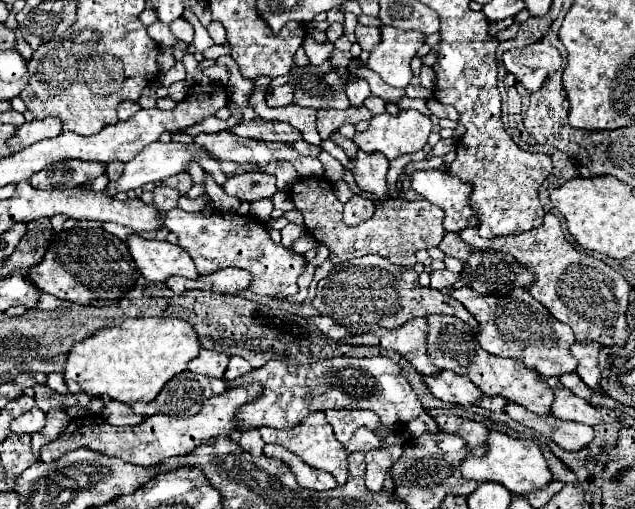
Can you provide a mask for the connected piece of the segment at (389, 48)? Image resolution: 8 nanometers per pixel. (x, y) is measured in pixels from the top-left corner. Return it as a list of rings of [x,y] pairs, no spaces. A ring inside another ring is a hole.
[[[393,26],[381,28],[381,44],[371,52],[367,68],[377,72],[381,80],[393,88],[405,88],[413,74],[409,62],[423,46],[425,34],[421,32],[403,32]]]

